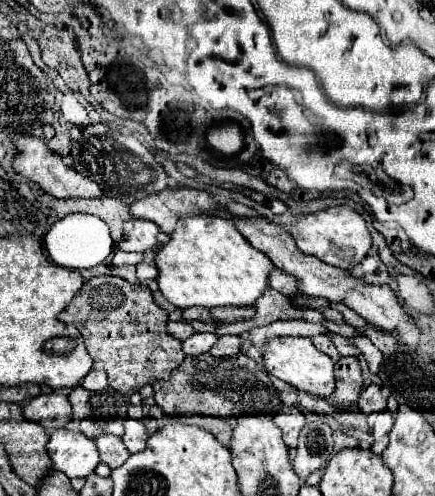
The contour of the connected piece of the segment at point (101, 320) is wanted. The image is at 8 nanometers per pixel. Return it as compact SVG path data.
M96 276L90 278L82 284L82 288L76 292L72 304L68 304L60 316L62 322L66 324L74 324L78 328L78 332L82 334L84 342L86 342L86 350L94 360L94 368L96 370L104 370L108 374L108 384L122 392L124 396L132 396L134 392L138 392L142 386L152 384L154 380L168 380L170 372L180 366L180 362L184 360L184 352L182 352L182 342L172 338L166 332L166 322L168 322L168 314L166 310L162 310L160 306L156 306L150 290L142 284L134 286L118 276Z

